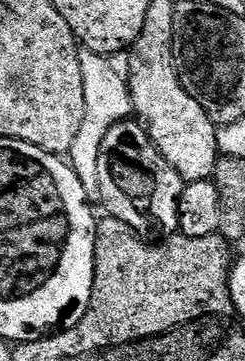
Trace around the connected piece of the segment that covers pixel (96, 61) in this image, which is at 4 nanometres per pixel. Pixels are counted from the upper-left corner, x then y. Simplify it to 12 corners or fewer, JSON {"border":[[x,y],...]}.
{"border":[[81,49],[86,116],[68,149],[89,202],[98,152],[133,117],[127,53]]}

